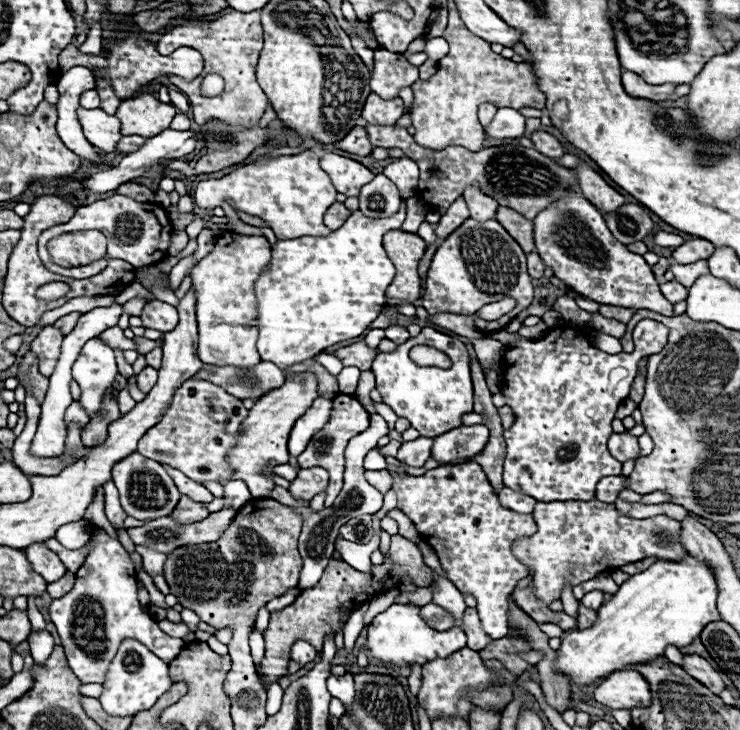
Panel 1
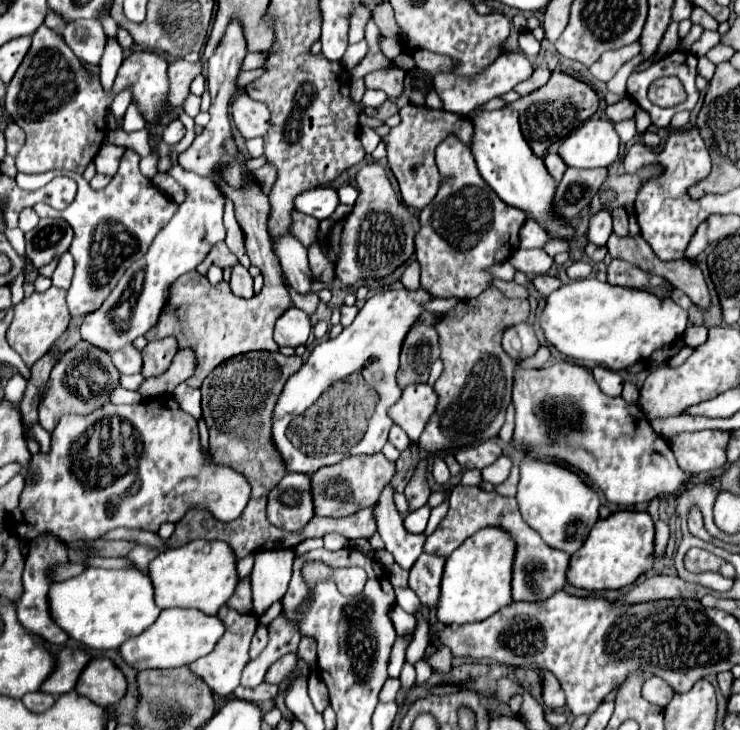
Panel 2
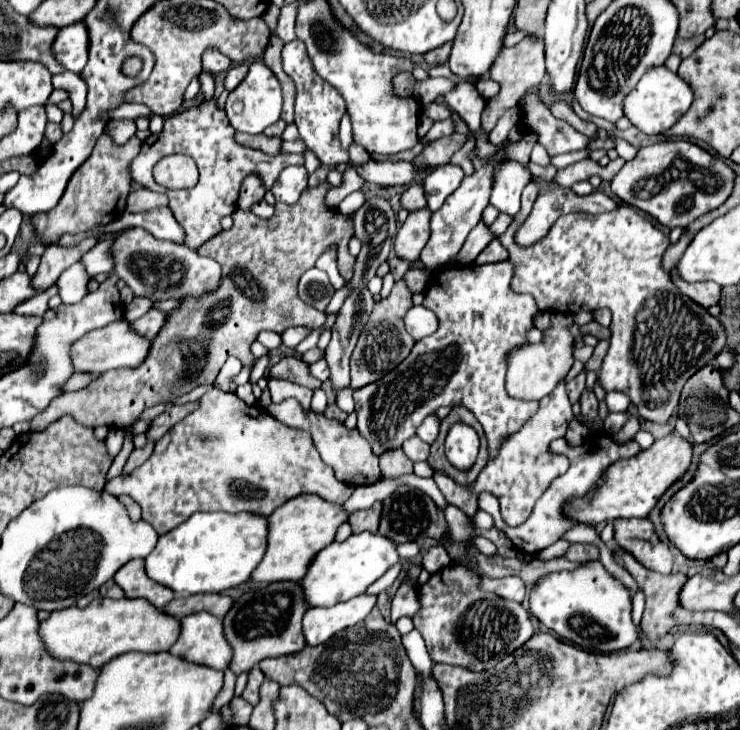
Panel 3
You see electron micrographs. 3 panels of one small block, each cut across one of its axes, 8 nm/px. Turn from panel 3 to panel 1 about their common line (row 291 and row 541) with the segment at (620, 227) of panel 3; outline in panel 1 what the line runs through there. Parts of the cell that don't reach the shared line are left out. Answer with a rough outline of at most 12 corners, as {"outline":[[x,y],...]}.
{"outline":[[592,500],[538,502],[514,540],[546,606],[564,586],[656,556],[680,522]]}

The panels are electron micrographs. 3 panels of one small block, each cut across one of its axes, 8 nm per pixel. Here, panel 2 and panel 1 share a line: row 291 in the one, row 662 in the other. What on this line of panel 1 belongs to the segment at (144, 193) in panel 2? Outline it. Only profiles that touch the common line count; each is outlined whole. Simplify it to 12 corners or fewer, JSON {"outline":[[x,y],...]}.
{"outline":[[116,538],[96,546],[74,588],[50,604],[70,670],[102,684],[120,640],[162,660],[184,640],[164,634],[136,596]]}

